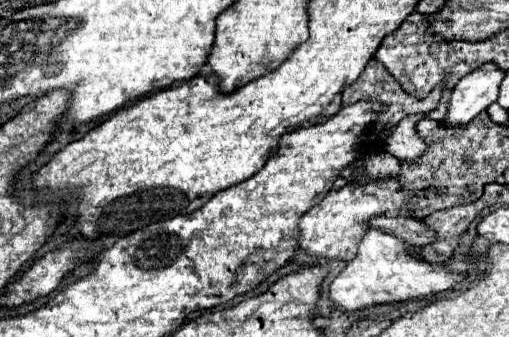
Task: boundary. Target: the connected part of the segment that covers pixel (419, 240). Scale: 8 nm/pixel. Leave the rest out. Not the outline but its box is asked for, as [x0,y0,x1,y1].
[370,217,436,245]

